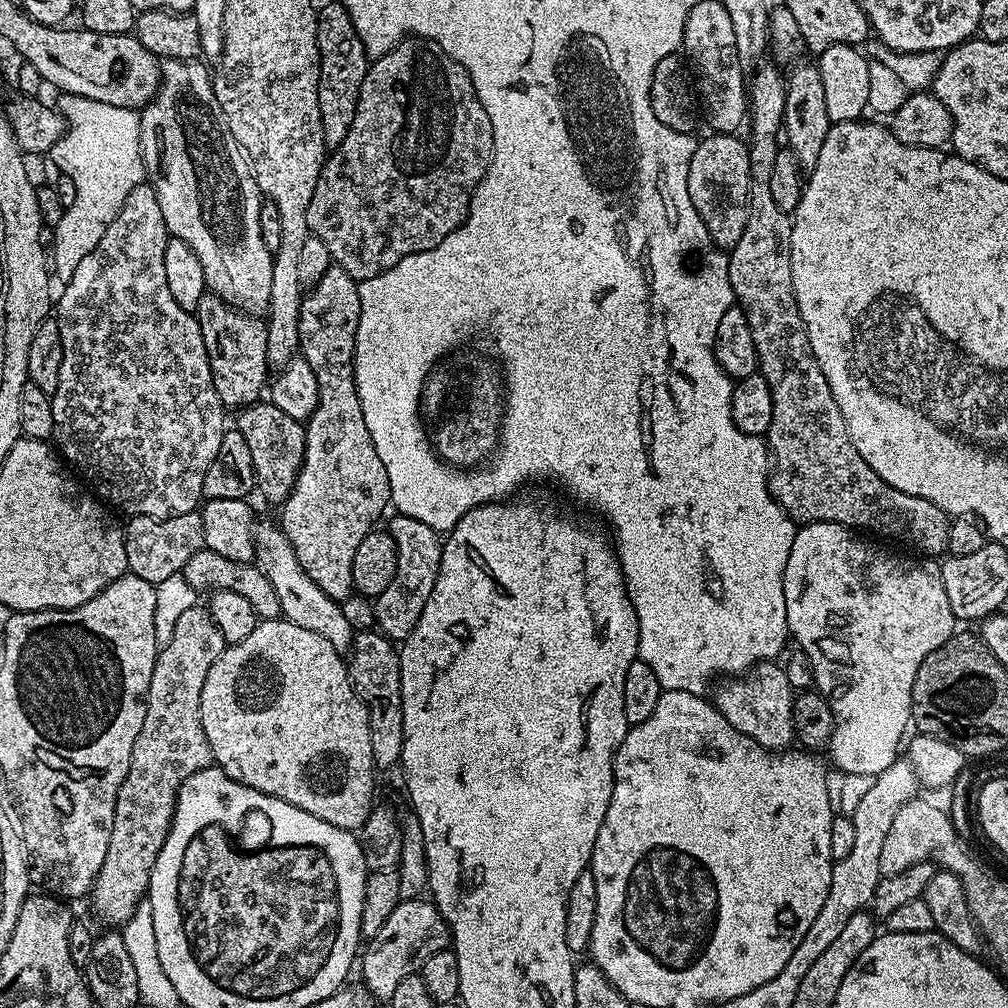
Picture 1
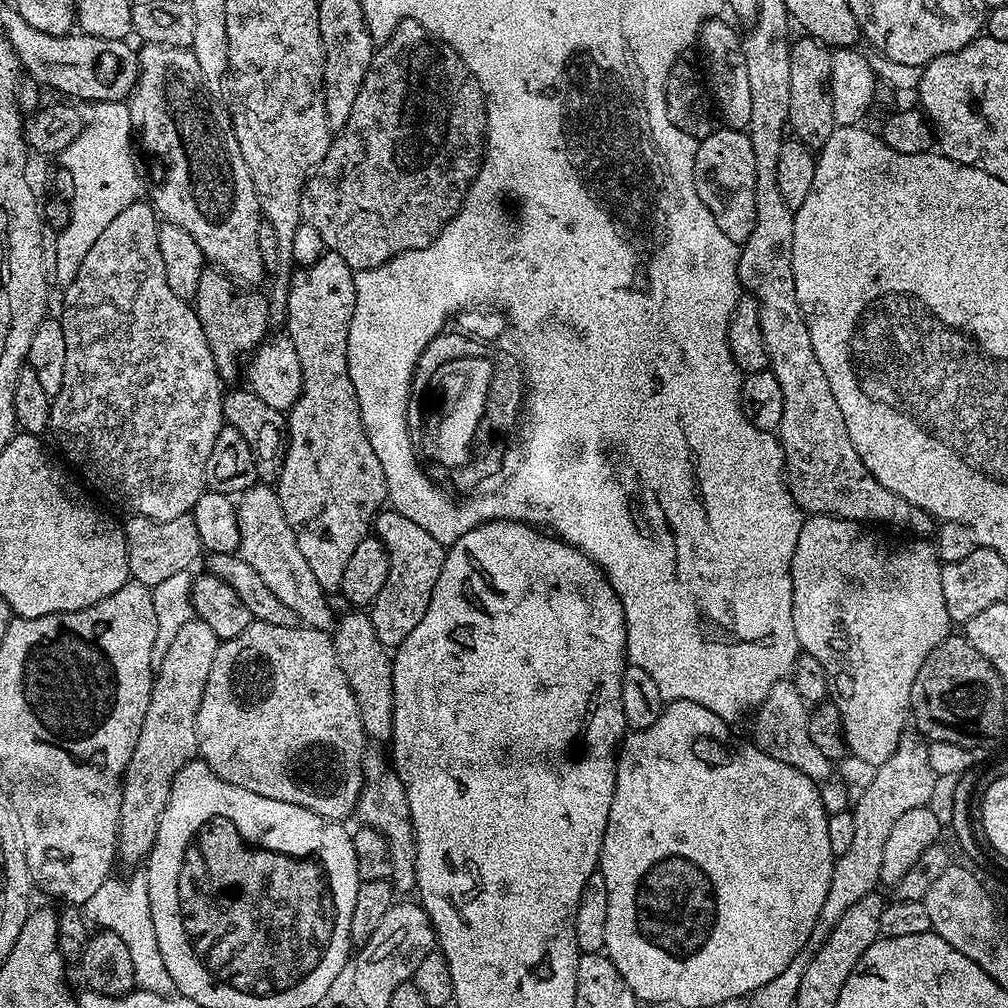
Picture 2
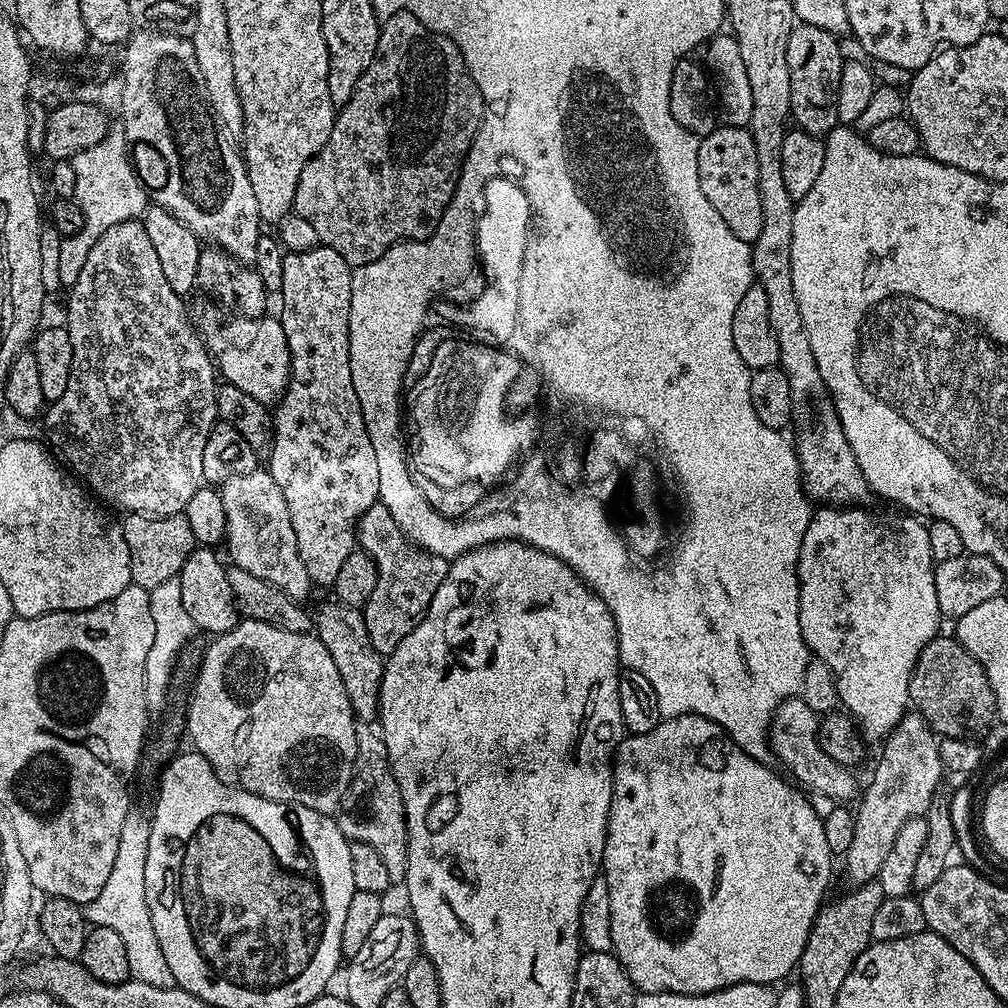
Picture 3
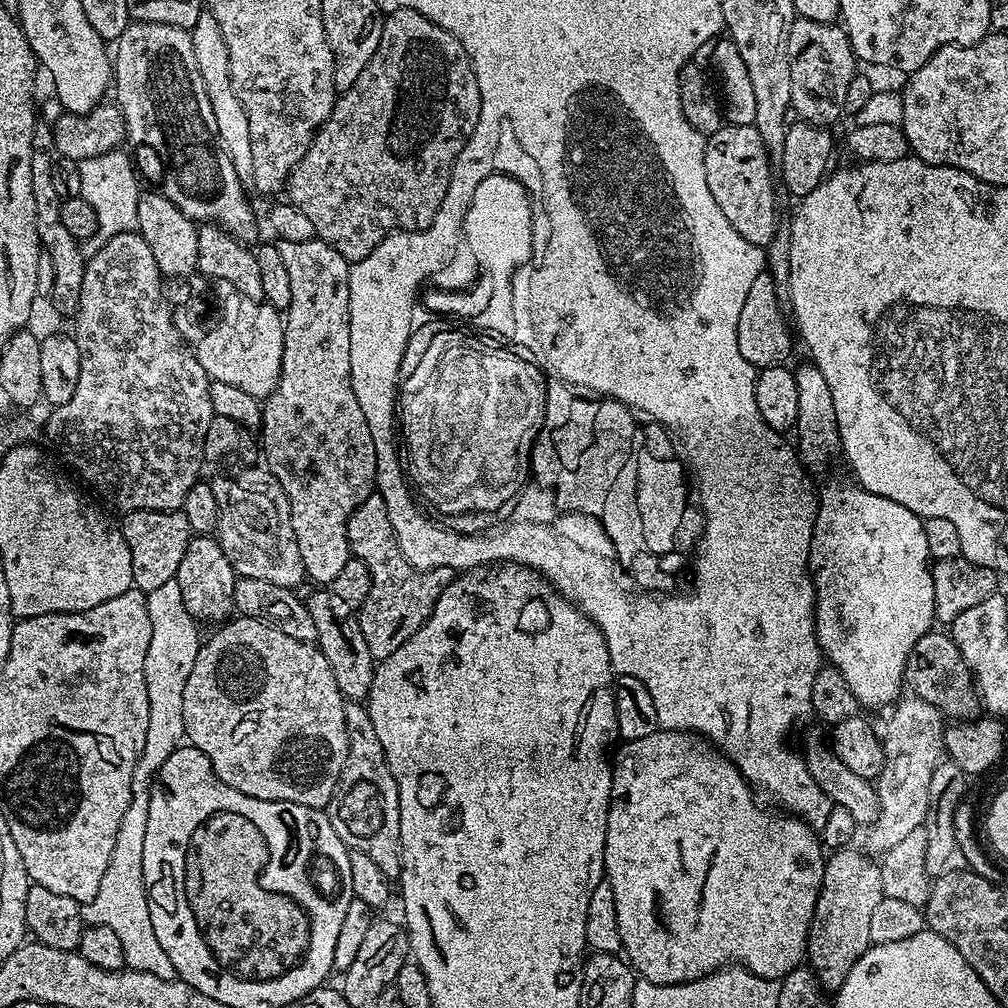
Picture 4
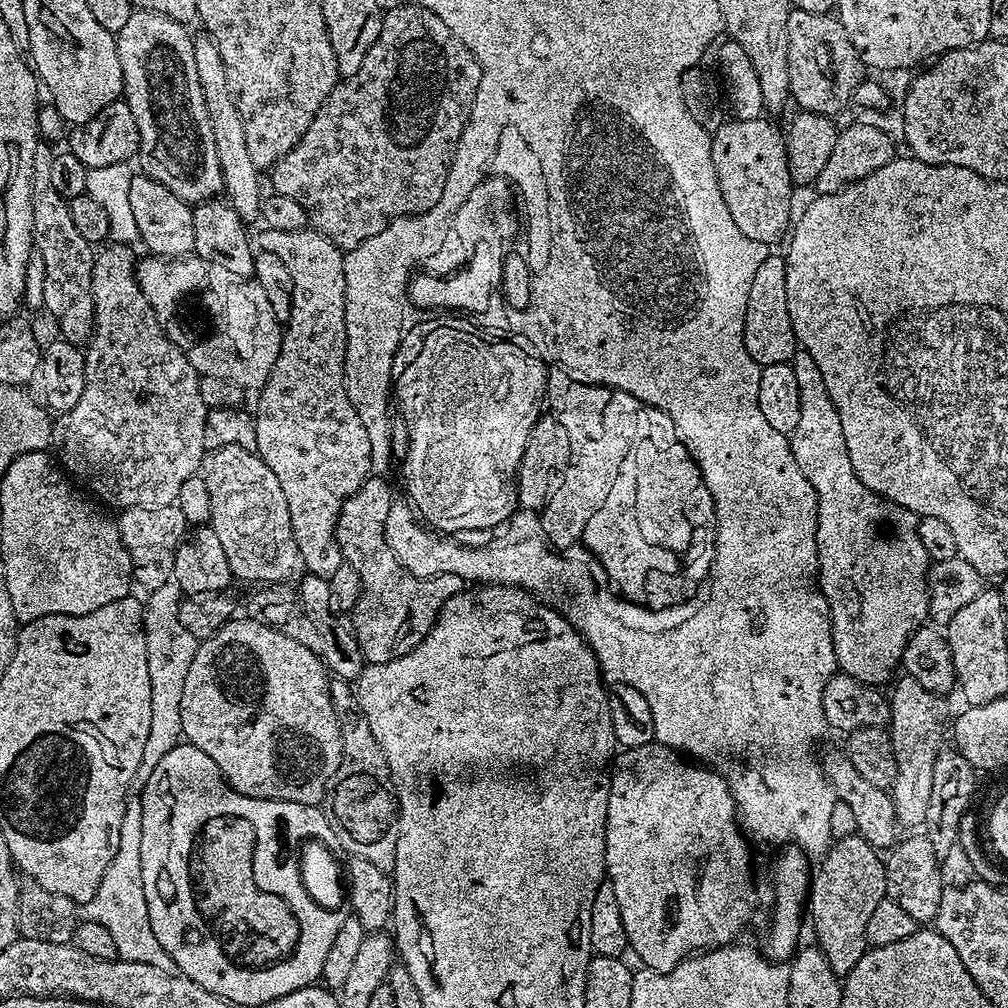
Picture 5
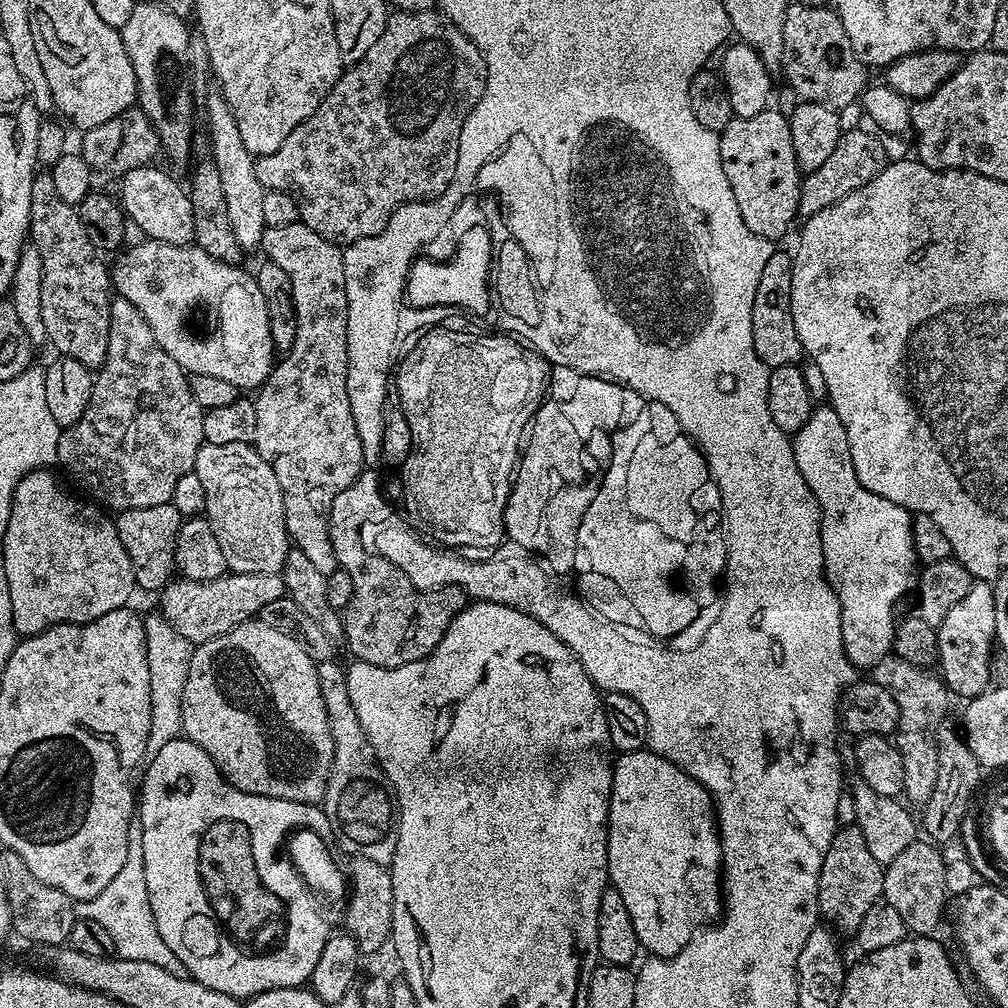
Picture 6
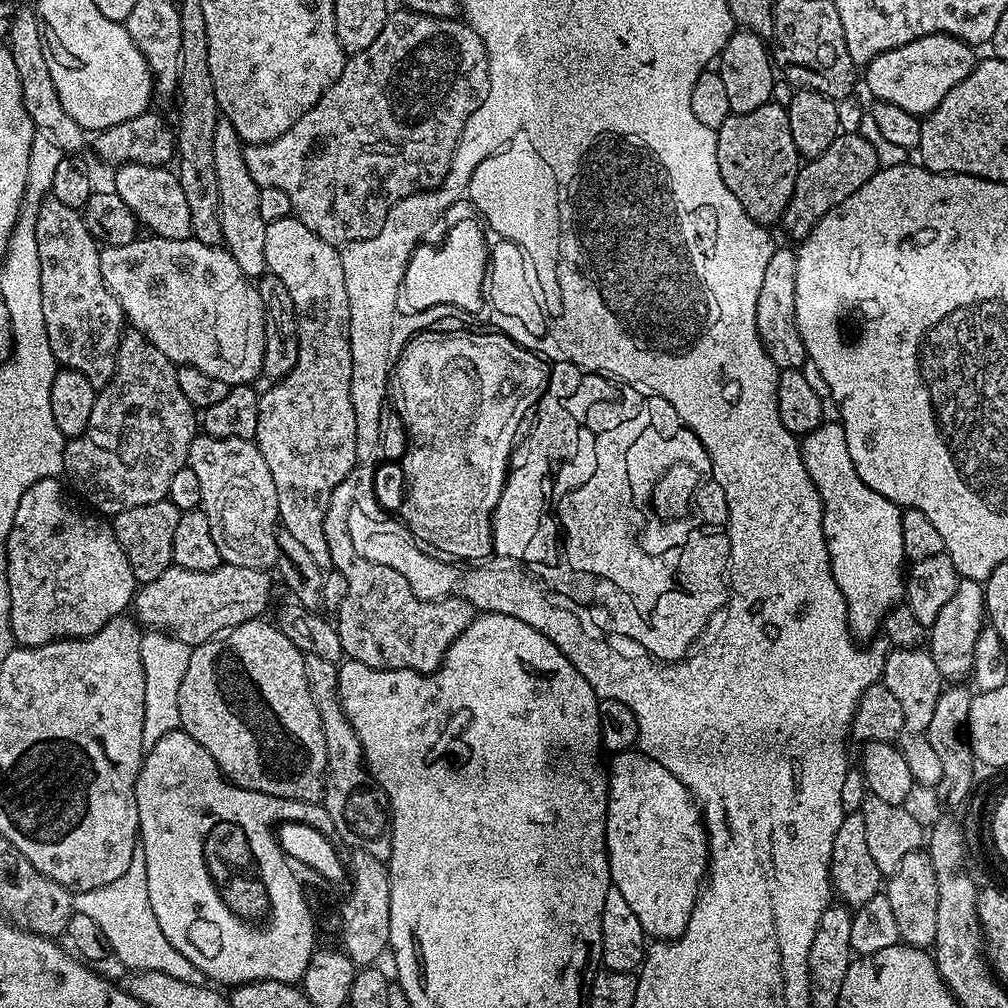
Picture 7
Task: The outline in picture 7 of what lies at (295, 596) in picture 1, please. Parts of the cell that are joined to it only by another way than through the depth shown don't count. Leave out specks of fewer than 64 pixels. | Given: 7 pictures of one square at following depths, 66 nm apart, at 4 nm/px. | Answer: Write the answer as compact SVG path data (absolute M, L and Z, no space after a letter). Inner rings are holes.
M207 434L197 435L188 451L187 467L198 474L198 483L202 486L200 508L210 518L210 534L218 554L225 564L240 567L271 569L275 565L280 551L276 541L278 531L278 490L274 490L274 478L270 478L270 466L262 458L260 449L251 440L242 438L214 438Z

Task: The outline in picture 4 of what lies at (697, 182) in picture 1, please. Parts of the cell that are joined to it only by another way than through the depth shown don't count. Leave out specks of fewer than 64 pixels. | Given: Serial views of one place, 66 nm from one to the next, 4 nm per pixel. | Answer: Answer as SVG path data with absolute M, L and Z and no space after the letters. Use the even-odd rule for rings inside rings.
M725 123L705 139L704 157L706 184L710 186L710 194L714 194L714 202L718 202L718 207L722 209L722 214L726 214L730 226L734 226L734 230L738 230L746 242L754 242L754 246L767 249L776 236L776 229L781 227L782 220L776 213L778 184L774 179L774 168L756 125Z

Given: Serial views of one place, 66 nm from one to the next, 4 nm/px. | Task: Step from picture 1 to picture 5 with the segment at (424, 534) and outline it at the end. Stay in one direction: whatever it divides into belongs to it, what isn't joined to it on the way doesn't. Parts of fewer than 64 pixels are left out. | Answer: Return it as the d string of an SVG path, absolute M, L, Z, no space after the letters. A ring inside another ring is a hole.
M380 474L369 475L359 490L346 498L336 523L336 540L344 555L344 563L354 566L354 570L358 570L358 578L362 578L362 594L352 608L350 619L358 638L358 646L368 664L385 664L394 658L402 658L402 654L410 654L410 650L414 650L414 646L418 646L422 638L426 638L445 602L454 598L454 594L463 592L466 587L466 581L458 578L458 574L440 574L431 576L428 580L418 578L410 574L410 570L406 570L402 562L398 562L398 558L394 558L394 550L390 550L384 537L386 514L390 514L394 493L384 479Z

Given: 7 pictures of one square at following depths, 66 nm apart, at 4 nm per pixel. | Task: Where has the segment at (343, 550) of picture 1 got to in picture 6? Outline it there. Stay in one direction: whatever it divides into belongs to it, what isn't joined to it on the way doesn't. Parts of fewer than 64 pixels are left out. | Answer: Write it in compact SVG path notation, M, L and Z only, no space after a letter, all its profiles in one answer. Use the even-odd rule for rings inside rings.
M299 222L290 226L267 226L262 234L262 242L260 248L263 255L267 259L273 260L278 266L282 266L282 270L286 270L286 274L290 274L290 286L292 287L292 301L296 307L296 333L294 334L294 346L290 346L288 352L283 353L275 361L272 372L266 377L263 384L258 389L258 395L255 397L256 413L258 414L258 430L256 431L256 443L254 445L256 453L263 460L272 465L274 470L274 478L278 478L278 486L282 486L282 506L286 514L286 526L288 527L288 539L298 550L302 550L302 554L306 554L314 567L316 567L322 575L328 577L331 572L337 571L336 555L334 554L334 546L330 542L330 530L328 529L328 519L330 518L330 510L334 506L334 498L338 498L338 494L342 494L342 490L346 490L346 486L354 483L361 472L365 471L364 455L362 454L362 438L358 438L358 426L354 426L354 414L350 414L350 403L346 394L346 378L347 378L347 302L346 302L346 278L344 277L344 254L337 245L329 242L326 238L322 238L318 234L314 234L314 230L310 230L304 224Z

